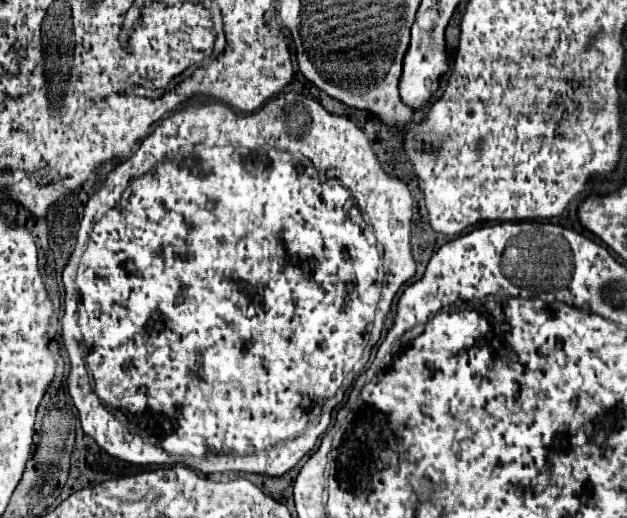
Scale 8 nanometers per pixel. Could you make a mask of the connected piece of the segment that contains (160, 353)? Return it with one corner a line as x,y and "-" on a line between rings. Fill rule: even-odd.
281,92
251,114
231,112
231,108
217,98
211,98
211,102
191,98
185,108
159,122
131,158
119,162
107,174
85,206
75,250
63,268
65,314
61,318
61,338
71,362
67,390
79,410
83,432
113,458
141,466
183,464
203,474
245,472
267,476
283,476
295,468
315,446
317,438
327,432
332,411
343,401
359,367
364,369
372,348
380,339
395,294
415,276
415,260
409,244
411,206
413,200
407,184
383,170
367,134
347,116
327,112
311,96
-
235,130
255,130
255,146
247,146
243,138
235,138

